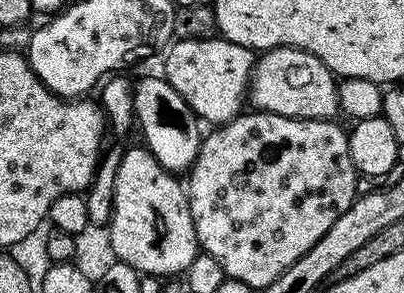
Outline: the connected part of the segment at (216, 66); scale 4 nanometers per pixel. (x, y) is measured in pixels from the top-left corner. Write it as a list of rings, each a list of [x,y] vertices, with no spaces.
[[[221,37],[208,41],[180,39],[169,44],[165,55],[165,79],[172,89],[176,89],[176,93],[180,93],[180,97],[184,97],[199,120],[206,122],[207,119],[210,125],[221,125],[243,114],[250,75],[254,72],[256,62],[255,52],[249,47],[236,45]]]

